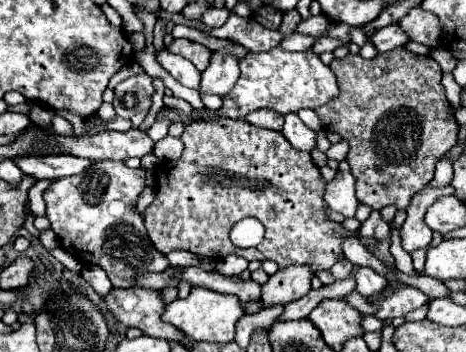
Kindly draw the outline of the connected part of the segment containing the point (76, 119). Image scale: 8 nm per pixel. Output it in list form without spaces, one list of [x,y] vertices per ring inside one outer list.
[[[57,110],[56,113],[59,116],[65,118],[67,121],[69,121],[72,124],[74,134],[76,136],[83,135],[83,118],[82,117],[67,110]]]

